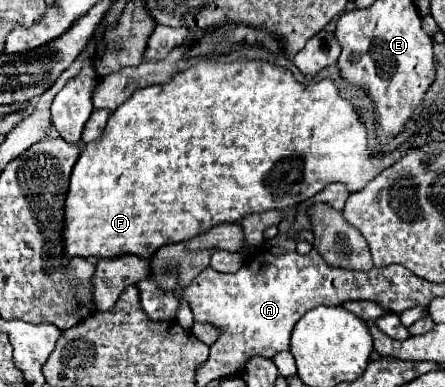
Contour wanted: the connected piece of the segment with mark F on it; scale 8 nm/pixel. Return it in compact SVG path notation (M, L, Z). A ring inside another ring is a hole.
M237 59L233 63L225 61L199 61L197 65L177 73L169 83L161 85L161 91L155 93L155 85L143 87L131 95L129 101L125 101L121 107L117 107L103 131L103 135L91 143L87 143L73 167L69 193L65 199L65 255L67 257L117 257L117 255L137 255L137 257L151 257L155 249L167 243L179 243L187 241L207 229L211 229L217 223L235 223L243 215L249 213L263 213L269 209L285 209L299 205L319 191L323 191L329 183L345 183L349 191L363 189L371 179L375 179L385 167L393 165L405 151L409 151L409 145L403 143L397 149L389 153L369 151L369 133L365 123L359 119L359 111L355 107L355 101L349 97L343 97L341 89L331 77L319 79L317 83L301 83L295 79L295 75L281 65L275 65L267 59Z

